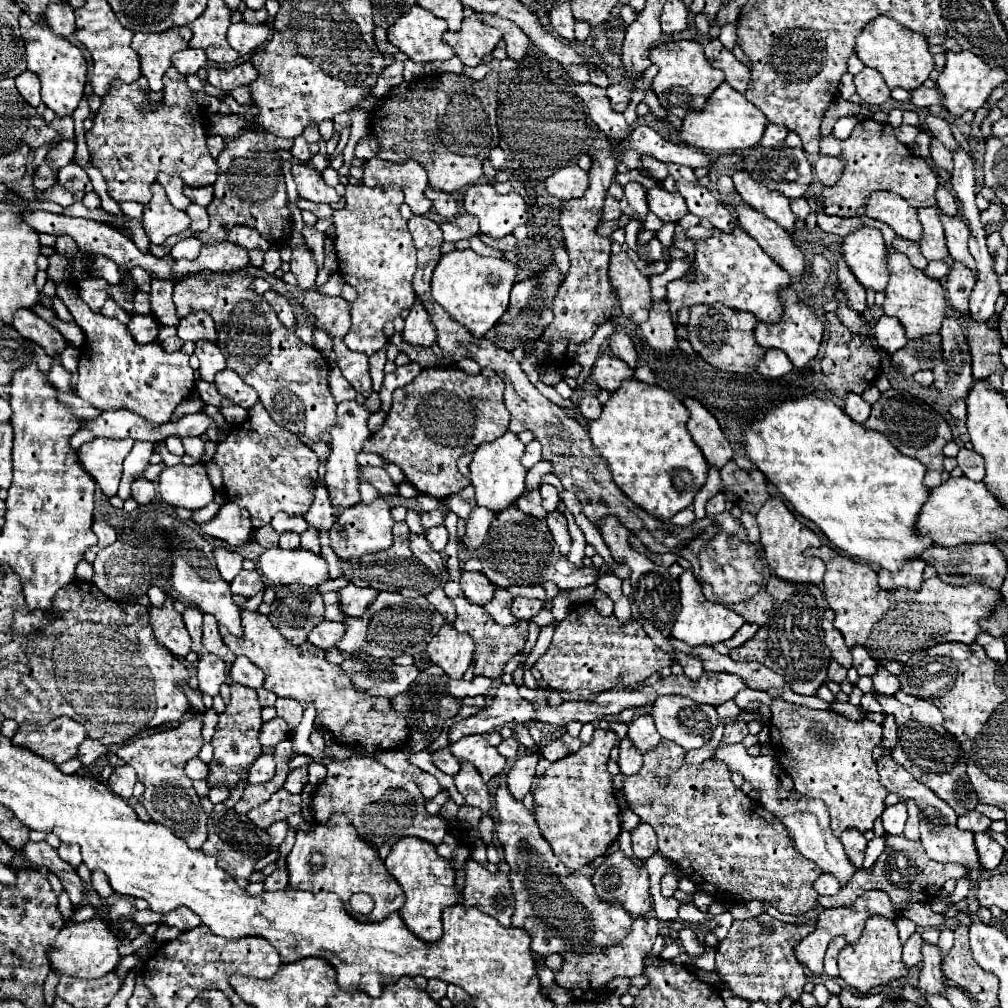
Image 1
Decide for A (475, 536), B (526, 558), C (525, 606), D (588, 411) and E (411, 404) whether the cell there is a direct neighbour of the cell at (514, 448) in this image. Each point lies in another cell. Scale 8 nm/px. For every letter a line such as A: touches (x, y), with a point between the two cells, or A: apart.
A: touches (487, 508)
B: touches (506, 508)
C: apart
D: apart
E: touches (489, 441)

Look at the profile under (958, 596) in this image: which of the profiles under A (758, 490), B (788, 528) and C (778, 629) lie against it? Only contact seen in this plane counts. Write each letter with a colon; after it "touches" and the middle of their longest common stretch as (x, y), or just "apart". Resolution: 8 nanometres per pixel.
A: apart
B: touches (820, 559)
C: touches (824, 595)

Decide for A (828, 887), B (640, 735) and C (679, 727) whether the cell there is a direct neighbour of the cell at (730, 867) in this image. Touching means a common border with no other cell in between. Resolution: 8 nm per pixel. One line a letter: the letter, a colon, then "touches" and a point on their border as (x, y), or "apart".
A: touches (814, 882)
B: touches (654, 749)
C: touches (674, 743)

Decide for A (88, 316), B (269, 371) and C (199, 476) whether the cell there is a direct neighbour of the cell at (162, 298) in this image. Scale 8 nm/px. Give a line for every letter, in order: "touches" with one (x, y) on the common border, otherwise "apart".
A: apart
B: touches (174, 303)
C: apart

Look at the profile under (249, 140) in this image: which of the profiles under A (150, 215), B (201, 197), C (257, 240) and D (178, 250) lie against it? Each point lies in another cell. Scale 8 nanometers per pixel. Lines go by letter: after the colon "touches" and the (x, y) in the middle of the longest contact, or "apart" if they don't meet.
A: touches (169, 237)
B: touches (212, 196)
C: touches (249, 227)
D: touches (184, 238)

